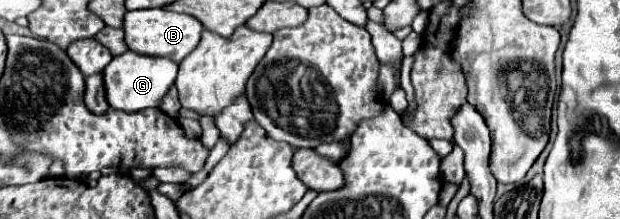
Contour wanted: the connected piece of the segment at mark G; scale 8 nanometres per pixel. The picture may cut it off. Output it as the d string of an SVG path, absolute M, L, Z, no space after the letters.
M125 51L123 55L115 57L103 71L107 103L113 109L127 113L135 113L147 107L159 107L163 95L169 91L169 87L177 77L177 69L179 65L167 57L145 57L133 51Z

